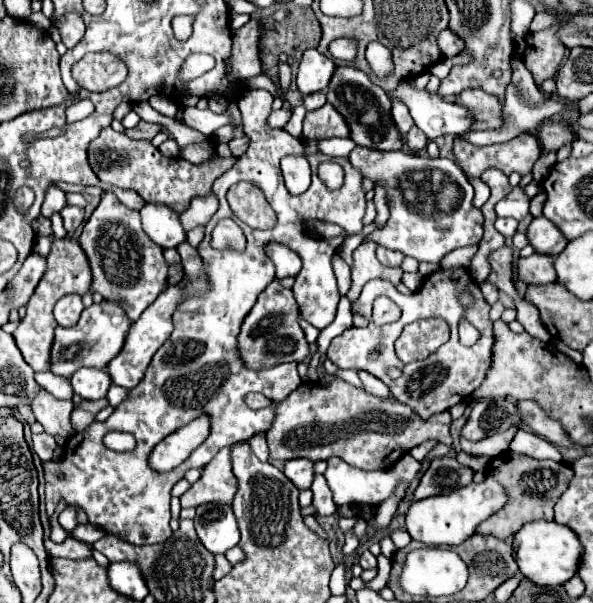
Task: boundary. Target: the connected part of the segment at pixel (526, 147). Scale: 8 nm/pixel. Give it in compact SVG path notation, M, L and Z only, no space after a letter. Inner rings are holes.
M522 133L506 143L496 143L496 145L486 145L486 147L472 145L464 139L454 139L454 157L456 157L456 163L460 163L460 169L466 173L468 179L480 177L488 167L498 167L504 175L510 175L516 171L524 177L532 171L532 165L540 157L540 147L538 147L536 137L530 133Z

